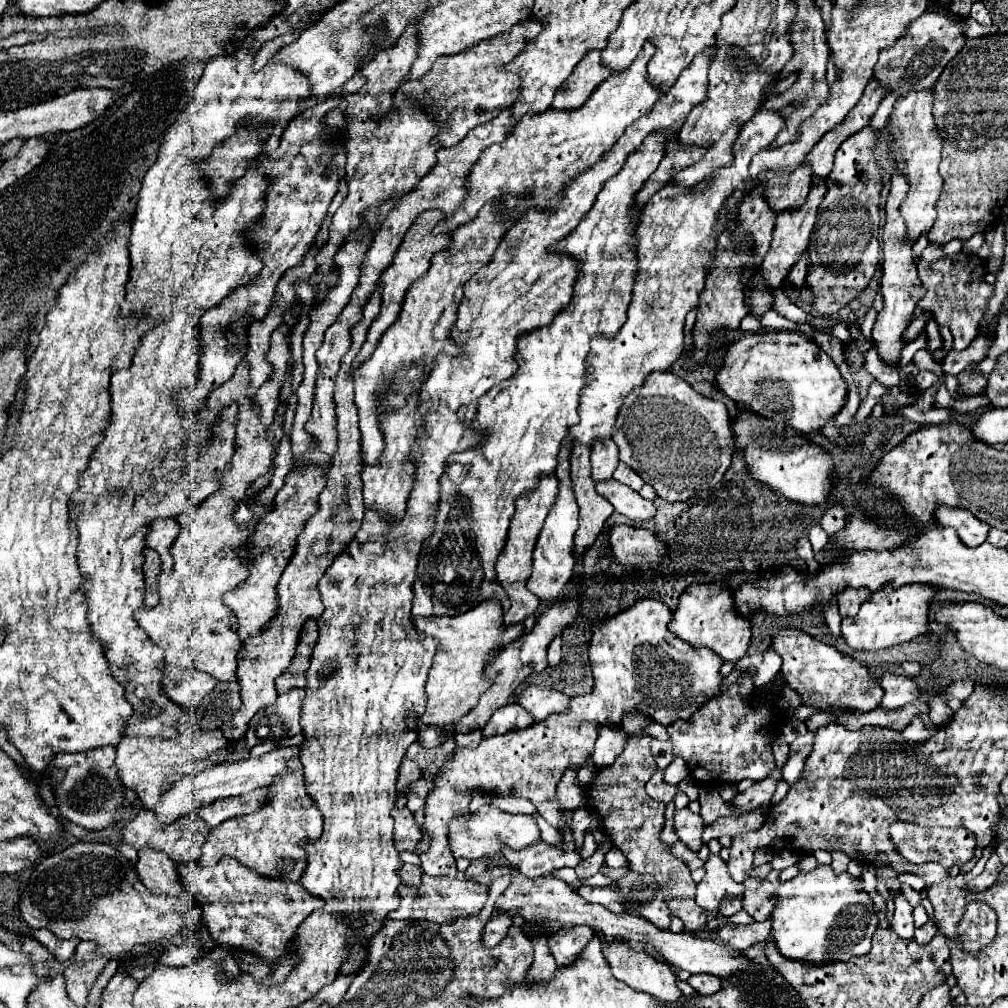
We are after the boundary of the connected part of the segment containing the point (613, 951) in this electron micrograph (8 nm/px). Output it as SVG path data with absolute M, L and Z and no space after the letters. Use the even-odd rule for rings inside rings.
M612 943L608 945L608 963L610 963L612 975L616 975L620 981L628 983L638 991L644 991L656 997L664 1005L676 1005L682 999L682 991L676 985L676 971L668 963L654 959L646 951L634 951L632 947L628 947L628 943Z

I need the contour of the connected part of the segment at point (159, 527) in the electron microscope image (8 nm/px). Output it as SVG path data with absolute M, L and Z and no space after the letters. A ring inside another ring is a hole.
M156 519L146 533L146 547L152 547L164 559L168 557L168 549L176 533L178 533L178 525L174 519Z

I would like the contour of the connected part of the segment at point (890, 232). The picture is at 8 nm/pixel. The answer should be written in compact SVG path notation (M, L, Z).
M896 173L892 177L892 189L886 201L886 225L884 225L884 235L882 235L882 255L884 255L884 263L882 263L882 279L880 279L880 293L884 297L884 307L878 313L876 325L872 329L872 343L874 349L878 351L880 359L890 365L890 367L898 367L900 363L900 351L906 345L904 341L904 331L912 321L914 309L918 305L918 301L924 297L926 290L922 287L922 281L918 277L916 271L916 263L912 261L912 245L908 245L904 241L904 233L906 233L906 225L904 219L900 215L900 203L908 193L908 179L900 173Z

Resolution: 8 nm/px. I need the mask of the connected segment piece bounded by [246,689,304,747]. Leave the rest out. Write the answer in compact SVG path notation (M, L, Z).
M290 689L288 693L278 695L276 703L266 707L260 717L254 717L250 723L250 731L246 733L248 747L264 741L258 737L258 725L264 725L270 729L270 739L282 739L282 737L294 737L302 731L300 727L300 709L302 709L304 689Z

